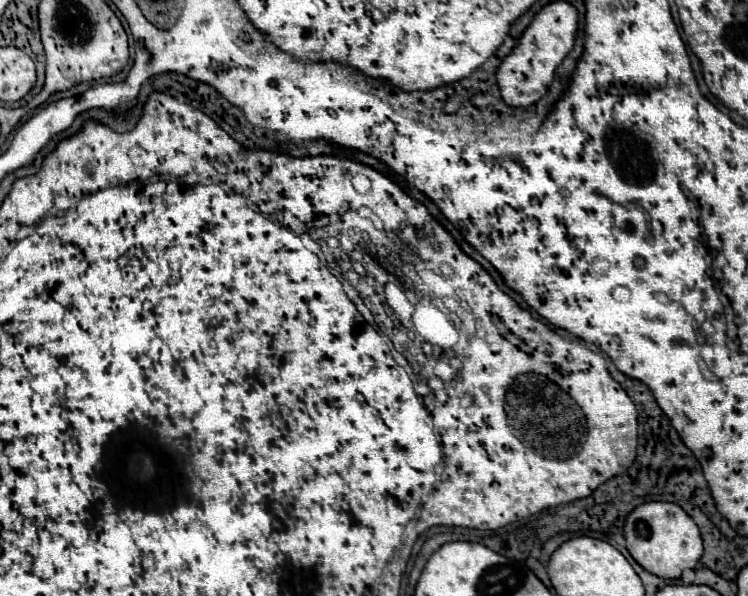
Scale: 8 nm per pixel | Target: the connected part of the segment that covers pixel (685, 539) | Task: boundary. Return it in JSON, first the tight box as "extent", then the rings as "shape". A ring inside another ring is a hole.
{"extent":[626,502,703,578],"shape":[[[646,502],[626,516],[626,548],[630,556],[650,574],[660,578],[680,578],[686,568],[694,568],[703,554],[703,540],[694,520],[672,502]]]}

